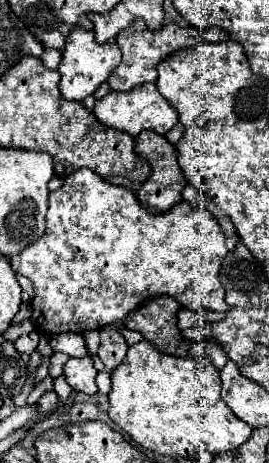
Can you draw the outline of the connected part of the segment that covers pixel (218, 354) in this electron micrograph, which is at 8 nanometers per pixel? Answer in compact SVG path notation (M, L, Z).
M204 342L204 350L206 350L206 356L209 357L214 366L219 370L225 366L228 361L228 356L220 345L210 342L206 346L206 342Z

